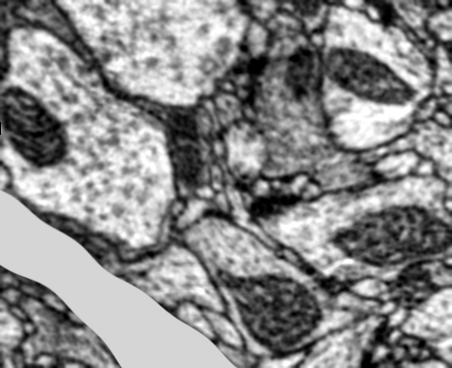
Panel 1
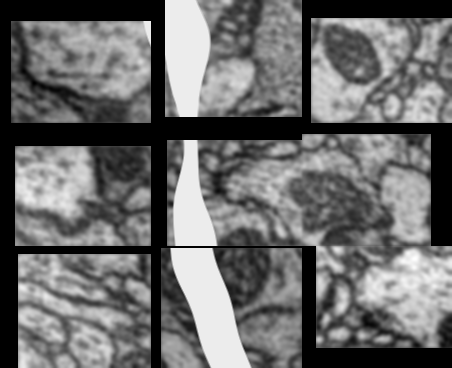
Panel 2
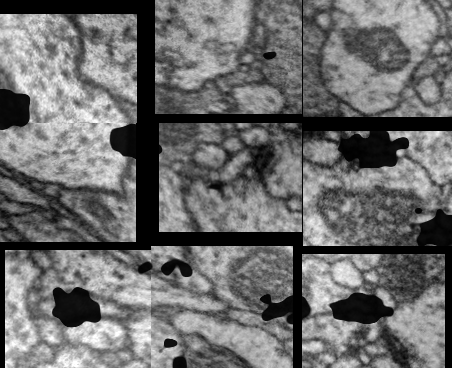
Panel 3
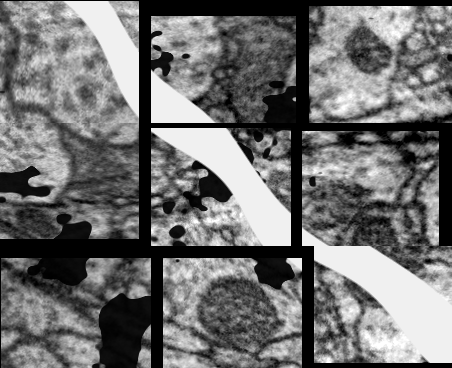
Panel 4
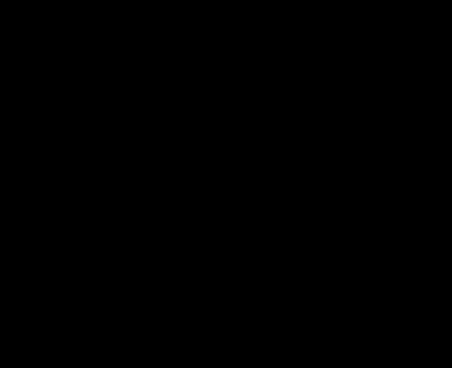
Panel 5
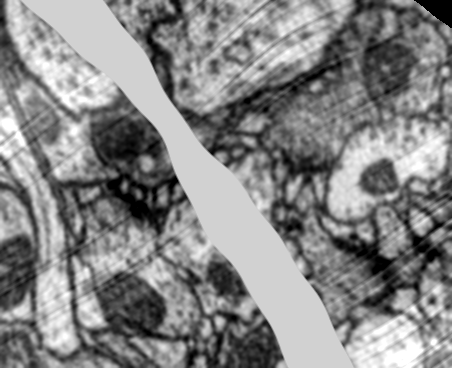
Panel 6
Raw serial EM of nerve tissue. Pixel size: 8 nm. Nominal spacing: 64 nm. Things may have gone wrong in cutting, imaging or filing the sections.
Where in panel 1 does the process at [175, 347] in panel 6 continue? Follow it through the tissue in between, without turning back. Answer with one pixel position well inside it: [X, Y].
[346, 354]

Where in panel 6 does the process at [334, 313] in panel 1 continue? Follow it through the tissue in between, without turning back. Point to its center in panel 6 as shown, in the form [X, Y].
[120, 244]

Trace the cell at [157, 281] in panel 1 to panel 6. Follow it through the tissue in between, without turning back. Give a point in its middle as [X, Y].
[66, 144]

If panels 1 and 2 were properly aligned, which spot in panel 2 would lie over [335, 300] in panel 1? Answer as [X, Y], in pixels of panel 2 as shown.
[286, 253]

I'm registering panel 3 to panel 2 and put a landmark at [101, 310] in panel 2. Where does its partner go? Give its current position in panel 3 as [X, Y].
[162, 309]

